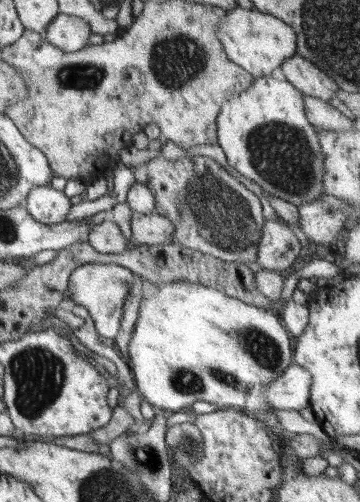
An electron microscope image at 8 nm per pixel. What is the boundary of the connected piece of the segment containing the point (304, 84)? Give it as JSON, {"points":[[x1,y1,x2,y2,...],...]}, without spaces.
{"points":[[300,55,283,61,281,69,286,79,299,92,307,96,314,96,321,100,328,101,336,96,336,92,340,86,325,72,315,67,315,64,309,62]]}

